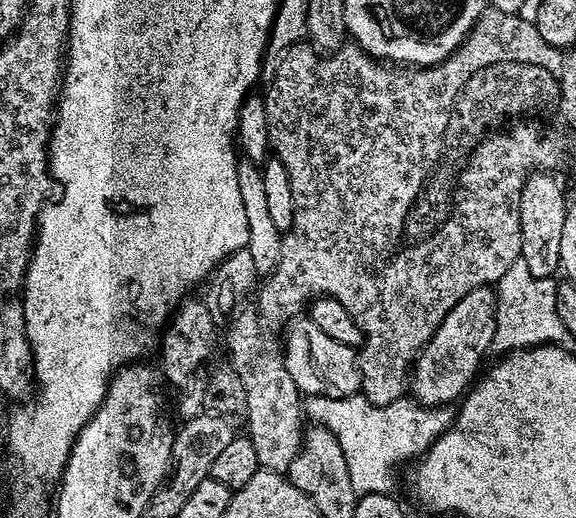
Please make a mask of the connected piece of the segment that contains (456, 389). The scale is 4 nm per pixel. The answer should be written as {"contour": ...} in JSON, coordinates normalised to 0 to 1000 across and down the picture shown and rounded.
{"contour":[[[854,554],[826,556],[818,560],[818,568],[804,568],[800,581],[781,598],[776,614],[769,614],[762,637],[755,637],[755,645],[734,666],[729,683],[717,699],[707,736],[707,749],[715,770],[738,786],[771,786],[795,774],[823,739],[835,693],[845,683],[851,685],[856,670],[861,612],[863,566]]]}

